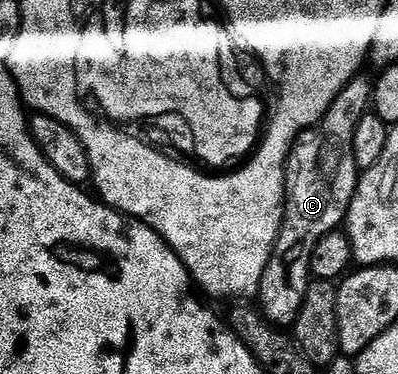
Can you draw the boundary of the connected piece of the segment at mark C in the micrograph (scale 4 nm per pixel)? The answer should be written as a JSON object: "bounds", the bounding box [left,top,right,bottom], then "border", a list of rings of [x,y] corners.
{"bounds":[257,77,373,329],"border":[[[356,77],[343,86],[341,93],[335,98],[333,105],[325,112],[322,119],[307,131],[301,132],[287,160],[287,198],[283,205],[283,224],[279,230],[269,265],[265,269],[265,277],[261,277],[257,296],[257,305],[263,312],[263,316],[280,329],[294,328],[295,318],[301,309],[301,301],[305,301],[307,287],[313,282],[311,274],[313,249],[317,241],[321,241],[321,237],[325,237],[331,231],[340,230],[359,184],[361,166],[359,167],[358,161],[355,160],[355,134],[359,131],[359,122],[362,121],[363,114],[366,111],[368,114],[372,106],[373,90],[372,80],[363,78]]]}

